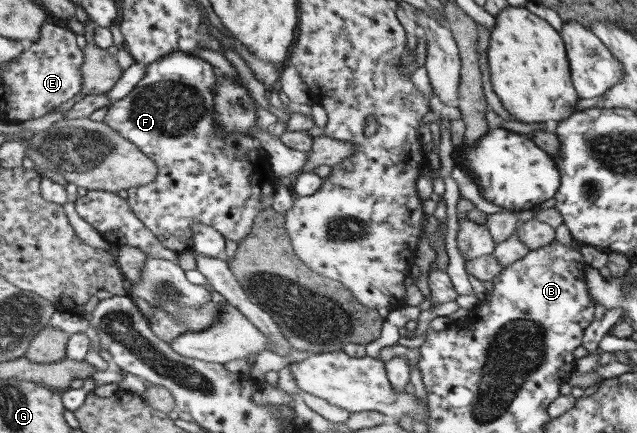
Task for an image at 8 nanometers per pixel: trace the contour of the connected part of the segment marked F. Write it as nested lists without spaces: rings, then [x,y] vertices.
[[[173,52],[166,57],[159,58],[159,61],[147,65],[145,67],[145,78],[139,82],[139,85],[127,97],[120,102],[113,103],[109,107],[109,113],[107,113],[107,117],[104,120],[113,130],[123,134],[123,138],[134,142],[149,158],[153,158],[157,162],[160,171],[157,173],[157,177],[155,177],[155,181],[127,190],[128,195],[126,199],[133,207],[135,214],[141,219],[141,222],[159,238],[163,245],[179,253],[185,250],[194,250],[193,226],[195,224],[209,224],[209,226],[220,230],[226,239],[231,238],[231,240],[240,243],[251,234],[258,214],[262,213],[263,210],[271,208],[275,202],[275,192],[277,192],[277,183],[275,181],[279,178],[277,178],[273,167],[271,167],[267,151],[261,148],[261,141],[255,139],[251,133],[247,133],[247,135],[245,133],[223,133],[219,129],[219,125],[217,125],[215,96],[220,86],[219,80],[221,80],[219,73],[215,72],[215,67],[207,60],[197,55]]]

